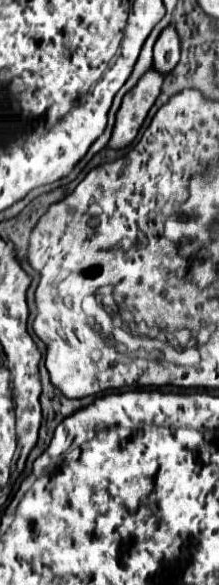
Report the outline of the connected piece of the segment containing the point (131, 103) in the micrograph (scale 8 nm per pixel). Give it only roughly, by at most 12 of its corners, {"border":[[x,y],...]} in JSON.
{"border":[[149,69],[125,95],[109,149],[133,143],[161,91],[163,75]]}

